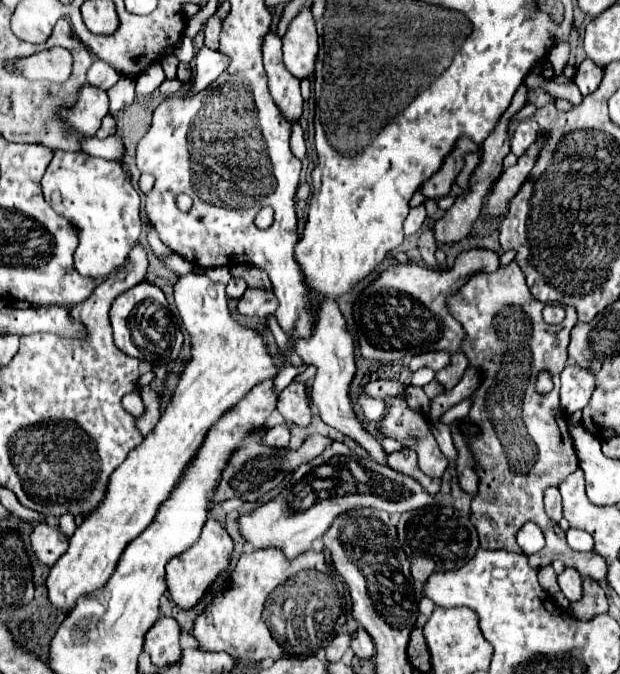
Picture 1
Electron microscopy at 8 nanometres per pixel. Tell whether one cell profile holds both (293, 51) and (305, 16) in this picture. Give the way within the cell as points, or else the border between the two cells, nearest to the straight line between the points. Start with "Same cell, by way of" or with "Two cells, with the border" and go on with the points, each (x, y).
Same cell, by way of (299, 34)

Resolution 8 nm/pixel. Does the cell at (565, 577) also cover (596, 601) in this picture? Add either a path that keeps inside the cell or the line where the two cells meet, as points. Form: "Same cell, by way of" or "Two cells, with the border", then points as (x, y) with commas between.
Two cells, with the border (571, 603), (580, 601), (583, 598), (583, 577)

